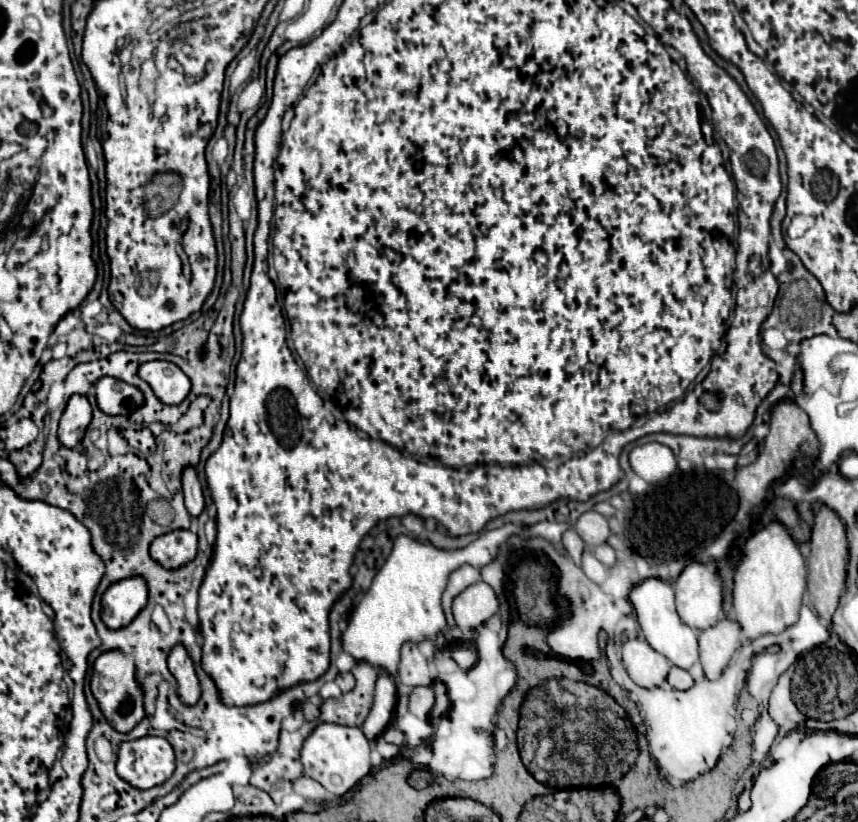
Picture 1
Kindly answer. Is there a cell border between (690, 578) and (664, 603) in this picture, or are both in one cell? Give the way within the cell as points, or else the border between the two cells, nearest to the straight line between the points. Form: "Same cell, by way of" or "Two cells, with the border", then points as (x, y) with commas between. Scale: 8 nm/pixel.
Two cells, with the border (671, 583), (675, 592), (675, 603), (678, 614), (680, 615), (680, 620), (684, 624), (687, 624), (690, 628), (699, 631)

